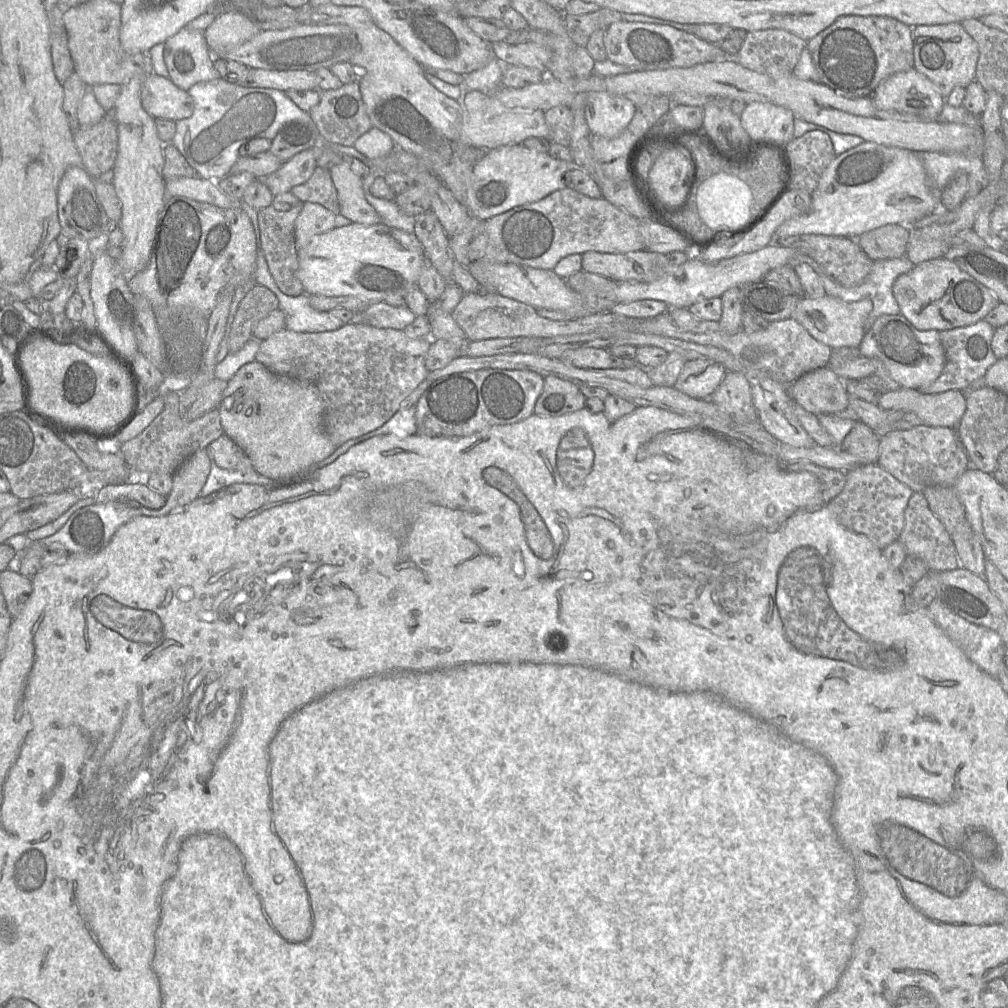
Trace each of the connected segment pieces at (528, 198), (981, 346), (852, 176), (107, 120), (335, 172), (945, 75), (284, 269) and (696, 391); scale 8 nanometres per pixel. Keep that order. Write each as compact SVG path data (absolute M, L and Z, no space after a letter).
M523 144L490 149L474 166L466 208L471 216L487 221L512 208L537 202L557 190L569 187L573 163L555 159Z
M984 319L970 325L939 331L945 352L945 365L935 381L918 390L923 393L941 393L947 390L964 391L973 381L985 376L988 368L998 360L991 344L994 331L995 328Z
M865 141L836 155L811 193L809 211L783 222L775 232L774 242L800 234L858 238L886 224L912 225L941 210L941 191L927 185L926 172L918 153Z
M108 113L93 126L79 127L73 133L74 144L83 167L93 178L109 172L115 163L118 135L115 121Z
M348 160L334 165L330 172L338 193L340 214L353 223L381 223L381 216L365 197L363 178L352 171Z
M958 22L912 27L914 68L927 76L947 97L955 87L968 86L975 81L979 57L977 43Z
M299 202L288 211L276 210L272 204L258 211L261 247L268 264L269 271L278 287L289 296L304 293L302 282L297 276L299 268L298 250L295 244L295 222L303 206Z
M708 359L686 361L674 388L690 397L709 399L723 380L726 369Z

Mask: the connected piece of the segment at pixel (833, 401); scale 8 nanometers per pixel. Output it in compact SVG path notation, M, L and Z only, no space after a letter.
M829 366L803 374L788 391L795 403L814 415L835 414L849 406L844 381Z

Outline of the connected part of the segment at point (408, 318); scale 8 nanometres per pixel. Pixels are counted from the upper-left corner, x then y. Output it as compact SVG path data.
M385 302L371 304L363 316L356 316L350 323L366 323L377 328L403 330L413 323L416 315L407 306L392 306Z

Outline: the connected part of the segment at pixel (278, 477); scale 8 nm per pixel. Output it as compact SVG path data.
M253 361L242 366L234 376L228 381L227 388L225 389L222 398L218 405L220 419L224 434L231 438L237 443L247 454L252 462L253 468L262 476L273 480L268 486L278 486L281 481L291 480L295 476L303 474L314 474L317 471L319 465L324 464L324 460L335 452L337 447L330 440L324 427L324 415L326 410L326 403L323 396L320 394L318 389L311 383L298 380L295 378L281 376L273 373L263 364Z

